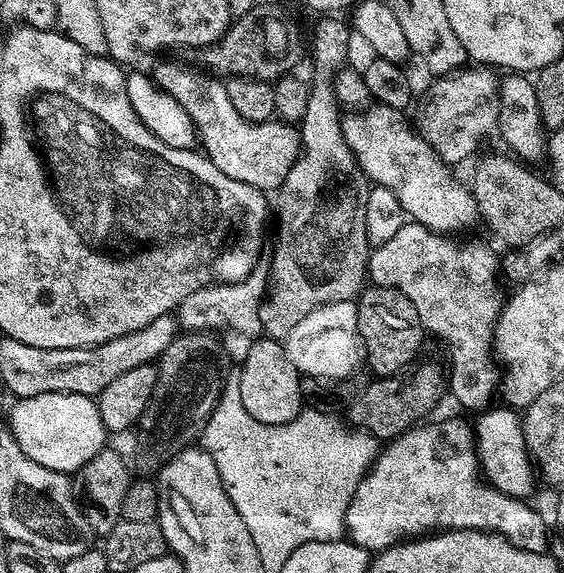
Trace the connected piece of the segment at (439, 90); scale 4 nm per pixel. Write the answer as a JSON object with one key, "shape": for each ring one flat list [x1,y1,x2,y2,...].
{"shape":[[477,67,469,68,454,70,437,77,439,80,430,88,430,105,422,116,420,135,434,147,438,156,451,166,457,166,461,160,468,159,481,146,482,140,489,138,490,131,495,131,498,115,501,114,500,84,498,80,494,81,495,73,479,70]]}

